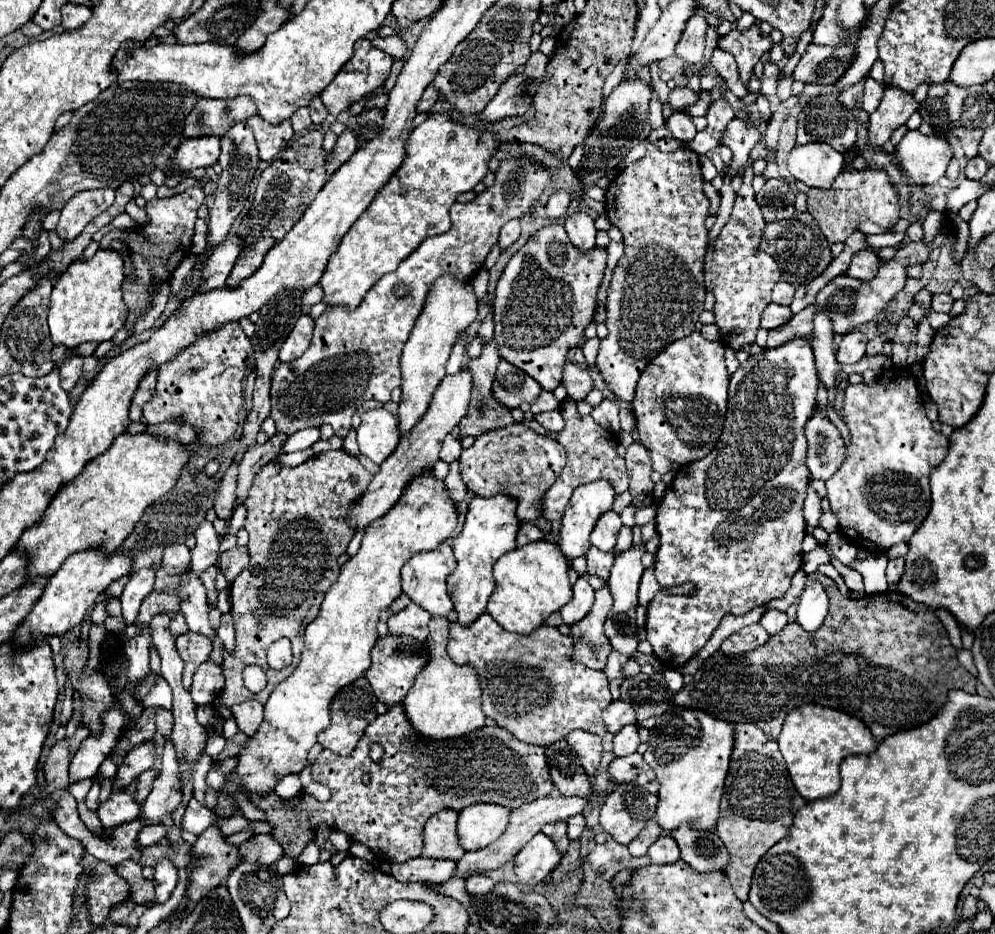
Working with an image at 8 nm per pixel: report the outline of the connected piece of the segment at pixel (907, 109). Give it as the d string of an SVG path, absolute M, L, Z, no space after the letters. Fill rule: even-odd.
M885 88L885 96L879 104L879 108L869 116L867 124L867 139L873 148L883 146L893 130L903 126L909 116L919 108L919 104L913 100L913 94L907 94L899 88Z

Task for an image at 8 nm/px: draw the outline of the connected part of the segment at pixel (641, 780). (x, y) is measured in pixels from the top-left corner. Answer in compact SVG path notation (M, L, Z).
M635 752L635 754L629 754L625 758L621 756L615 756L609 764L609 778L617 784L627 784L627 782L635 782L639 786L643 786L645 790L657 794L659 790L659 784L657 784L657 778L655 778L655 772L653 768L649 768L649 764L645 762L643 754Z

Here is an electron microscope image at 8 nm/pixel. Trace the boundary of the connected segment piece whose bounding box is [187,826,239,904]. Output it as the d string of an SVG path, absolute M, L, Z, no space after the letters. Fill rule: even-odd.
M209 826L199 834L197 844L193 846L193 856L203 858L201 866L197 866L191 874L191 884L187 886L189 904L199 902L211 888L223 884L229 876L229 870L239 860L237 846L229 846L221 830Z

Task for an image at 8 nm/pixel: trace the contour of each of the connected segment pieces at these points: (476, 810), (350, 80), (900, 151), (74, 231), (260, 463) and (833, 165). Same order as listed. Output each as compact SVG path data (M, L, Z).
M471 804L459 812L457 836L463 850L479 850L495 842L507 828L509 808L497 804Z
M365 38L357 40L351 60L345 62L341 72L337 72L337 76L331 80L331 84L325 88L325 92L321 92L321 100L323 100L325 108L329 110L329 114L339 114L339 112L347 110L351 104L359 102L367 94L371 94L373 90L383 86L383 82L387 80L387 76L391 72L391 64L393 64L393 58L389 54L385 54L379 48L373 48L371 42Z
M909 130L895 146L895 158L913 184L935 184L945 174L953 158L953 148L937 136L923 136L919 130Z
M113 188L85 190L75 194L61 210L61 218L57 224L59 238L63 242L75 240L93 218L97 218L113 204L113 198L115 198Z
M275 434L273 438L267 440L265 446L253 446L245 452L243 460L241 460L241 466L239 466L239 480L237 480L237 500L235 500L235 508L239 504L245 502L247 498L247 492L253 484L253 478L257 476L257 472L267 464L271 462L275 456L281 454L281 442L285 440L287 436L285 434Z
M829 144L795 146L789 154L789 172L811 188L831 188L843 170L843 156Z

